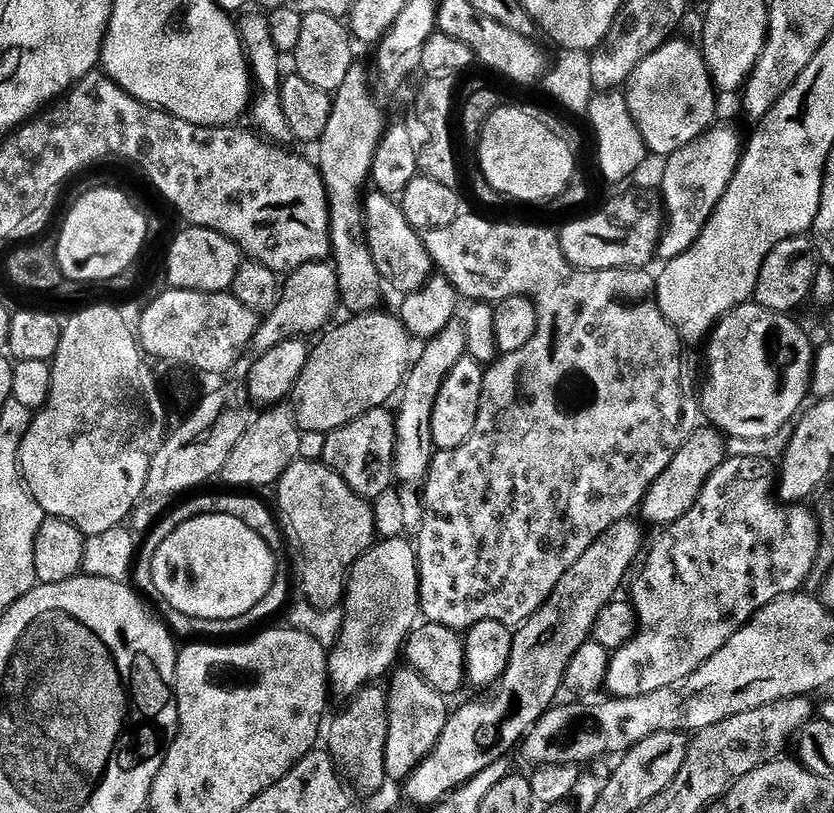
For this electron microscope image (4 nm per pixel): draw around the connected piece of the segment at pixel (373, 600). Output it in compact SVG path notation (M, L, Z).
M396 534L373 544L357 558L348 574L346 595L342 601L345 622L341 627L339 640L328 657L328 679L335 695L337 692L344 698L351 698L364 687L379 681L379 676L387 677L397 667L396 659L401 659L405 651L405 641L417 627L418 617L421 615L419 562L413 541L403 540L404 538L403 535Z

